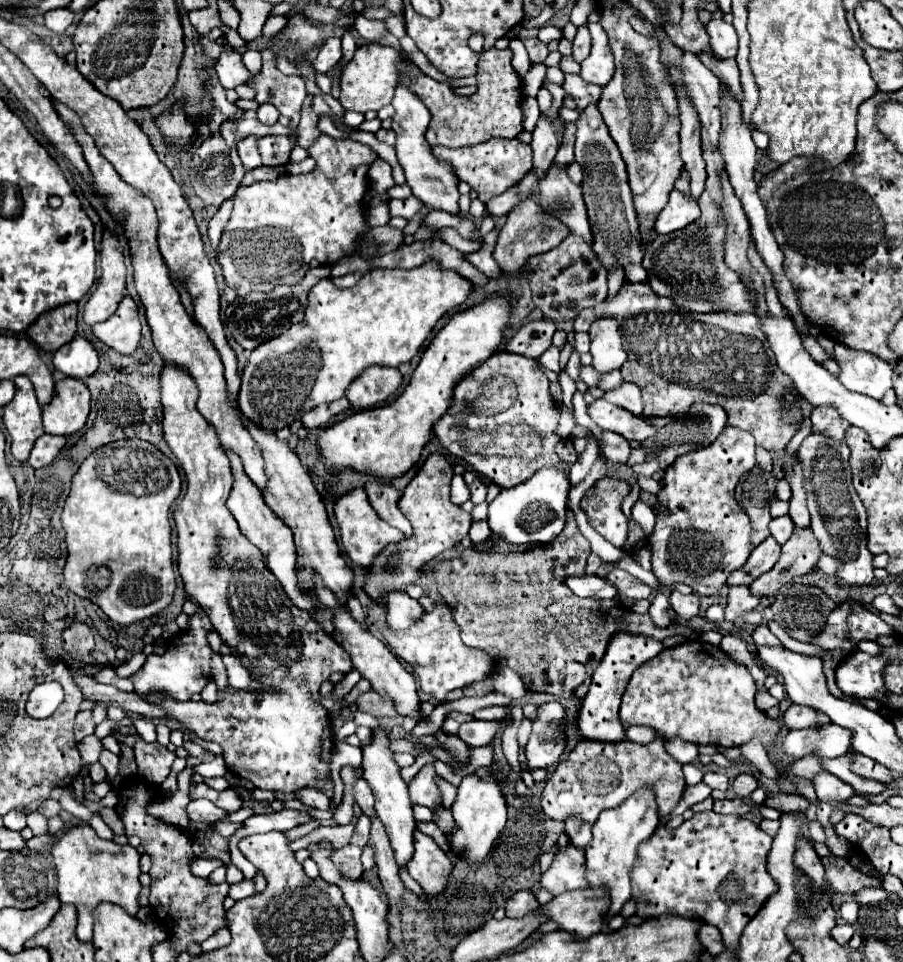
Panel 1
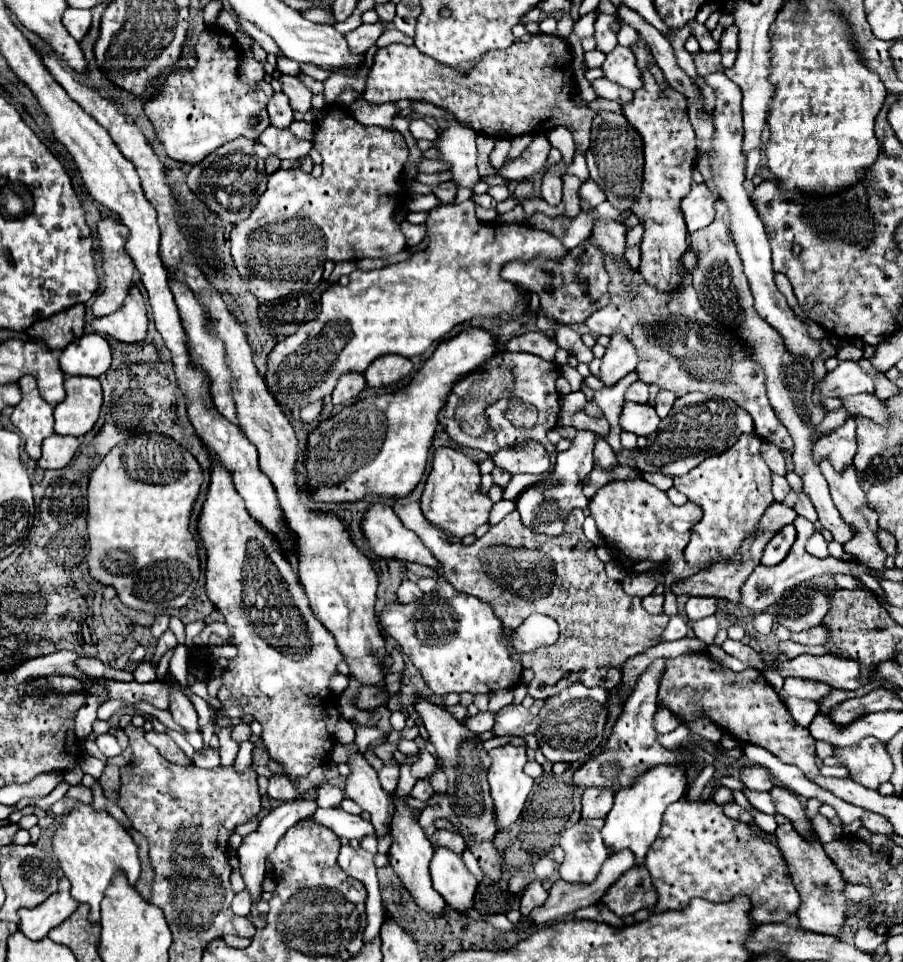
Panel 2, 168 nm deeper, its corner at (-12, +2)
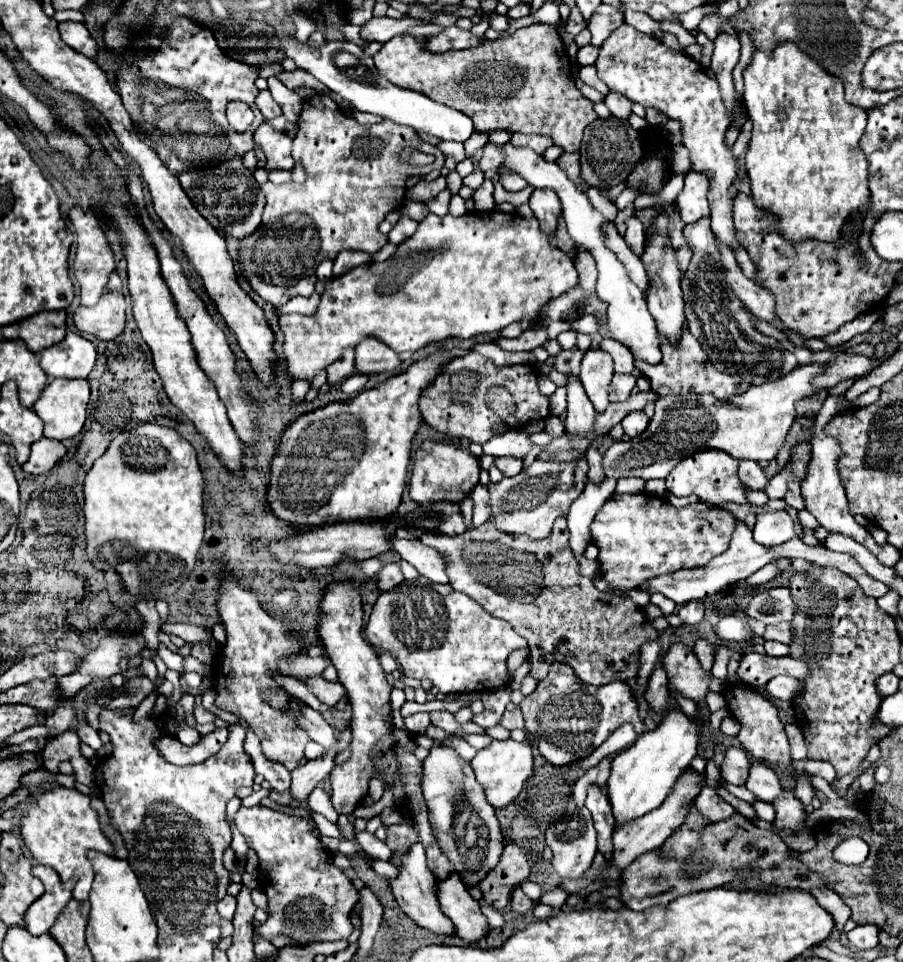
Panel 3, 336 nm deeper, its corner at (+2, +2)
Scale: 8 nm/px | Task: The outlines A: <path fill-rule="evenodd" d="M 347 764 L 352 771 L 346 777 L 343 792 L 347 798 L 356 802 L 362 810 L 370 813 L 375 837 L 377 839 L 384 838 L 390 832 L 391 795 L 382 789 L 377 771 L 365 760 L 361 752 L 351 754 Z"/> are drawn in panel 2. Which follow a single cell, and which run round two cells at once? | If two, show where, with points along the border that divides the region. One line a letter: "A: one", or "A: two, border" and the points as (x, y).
A: one

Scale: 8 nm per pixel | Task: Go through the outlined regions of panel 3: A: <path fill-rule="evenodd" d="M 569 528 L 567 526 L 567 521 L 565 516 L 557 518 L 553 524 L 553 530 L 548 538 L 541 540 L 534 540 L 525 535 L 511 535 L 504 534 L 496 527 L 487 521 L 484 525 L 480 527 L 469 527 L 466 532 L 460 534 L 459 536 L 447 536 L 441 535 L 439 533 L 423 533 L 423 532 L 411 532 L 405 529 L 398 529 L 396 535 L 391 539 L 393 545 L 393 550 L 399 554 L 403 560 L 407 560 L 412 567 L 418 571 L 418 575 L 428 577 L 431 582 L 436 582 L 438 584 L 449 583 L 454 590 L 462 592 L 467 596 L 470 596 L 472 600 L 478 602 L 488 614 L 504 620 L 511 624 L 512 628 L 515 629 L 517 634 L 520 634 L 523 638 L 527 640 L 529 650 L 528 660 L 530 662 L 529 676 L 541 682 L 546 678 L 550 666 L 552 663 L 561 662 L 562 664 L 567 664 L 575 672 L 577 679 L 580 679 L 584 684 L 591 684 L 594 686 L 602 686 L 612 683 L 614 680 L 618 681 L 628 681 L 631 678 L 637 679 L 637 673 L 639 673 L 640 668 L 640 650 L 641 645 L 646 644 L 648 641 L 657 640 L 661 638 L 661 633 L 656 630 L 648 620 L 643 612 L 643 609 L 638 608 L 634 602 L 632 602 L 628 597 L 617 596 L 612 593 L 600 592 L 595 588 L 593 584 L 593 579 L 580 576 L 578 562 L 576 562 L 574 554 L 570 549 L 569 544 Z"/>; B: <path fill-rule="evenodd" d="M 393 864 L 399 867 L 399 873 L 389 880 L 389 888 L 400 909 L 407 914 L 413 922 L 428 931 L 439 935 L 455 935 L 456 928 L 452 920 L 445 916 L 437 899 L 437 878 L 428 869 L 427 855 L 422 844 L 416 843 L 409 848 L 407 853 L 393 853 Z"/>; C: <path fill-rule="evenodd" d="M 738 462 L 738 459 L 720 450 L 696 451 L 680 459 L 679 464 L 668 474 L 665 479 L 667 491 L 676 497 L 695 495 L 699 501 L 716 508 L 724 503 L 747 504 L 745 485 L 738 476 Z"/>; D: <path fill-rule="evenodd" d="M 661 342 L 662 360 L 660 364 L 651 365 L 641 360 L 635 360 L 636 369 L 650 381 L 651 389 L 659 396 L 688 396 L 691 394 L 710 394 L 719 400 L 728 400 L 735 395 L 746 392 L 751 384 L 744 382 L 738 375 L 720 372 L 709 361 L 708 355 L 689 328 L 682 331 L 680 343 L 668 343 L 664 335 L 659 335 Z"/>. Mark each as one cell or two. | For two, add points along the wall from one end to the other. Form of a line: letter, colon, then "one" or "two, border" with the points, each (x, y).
A: two, border (416, 532), (416, 536), (425, 545), (433, 547), (446, 561), (444, 569), (449, 582)
B: one
C: one
D: one

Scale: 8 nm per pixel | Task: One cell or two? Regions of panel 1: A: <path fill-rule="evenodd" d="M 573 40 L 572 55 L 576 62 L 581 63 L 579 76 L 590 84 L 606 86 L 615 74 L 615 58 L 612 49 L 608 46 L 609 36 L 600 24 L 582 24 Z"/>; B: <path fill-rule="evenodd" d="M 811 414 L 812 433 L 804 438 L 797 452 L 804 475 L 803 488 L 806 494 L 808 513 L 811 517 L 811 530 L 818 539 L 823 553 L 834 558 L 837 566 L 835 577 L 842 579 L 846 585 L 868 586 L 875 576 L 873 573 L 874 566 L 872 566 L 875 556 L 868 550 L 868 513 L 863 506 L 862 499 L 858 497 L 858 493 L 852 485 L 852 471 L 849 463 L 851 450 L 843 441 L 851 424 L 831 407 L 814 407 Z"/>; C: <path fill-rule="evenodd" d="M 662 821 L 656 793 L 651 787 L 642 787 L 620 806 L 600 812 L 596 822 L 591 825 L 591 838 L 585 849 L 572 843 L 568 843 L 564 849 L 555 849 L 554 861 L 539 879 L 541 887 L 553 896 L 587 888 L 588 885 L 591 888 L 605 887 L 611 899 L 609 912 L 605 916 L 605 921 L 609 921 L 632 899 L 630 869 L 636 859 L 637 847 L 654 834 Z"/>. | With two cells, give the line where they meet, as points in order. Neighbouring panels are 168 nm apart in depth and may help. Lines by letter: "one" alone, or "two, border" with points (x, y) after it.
A: two, border (588, 24), (587, 27), (592, 43), (589, 53), (580, 62)
B: two, border (812, 433), (822, 433), (842, 441)
C: two, border (585, 849), (584, 874), (589, 884)

